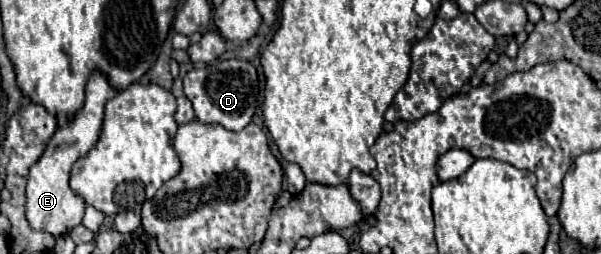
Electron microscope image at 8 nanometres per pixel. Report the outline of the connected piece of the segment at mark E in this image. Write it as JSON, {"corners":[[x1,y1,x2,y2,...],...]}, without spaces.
{"corners":[[95,71,87,83,87,89,85,89,83,109,65,127,59,127,55,131,55,135,47,143,43,155,39,157,39,161,29,169,25,215,33,229,39,229,39,231,59,237,59,235,71,233,73,227,81,225,85,203,71,191,69,173,71,173,73,163,77,159,85,157,85,153,89,153,89,149,93,149,93,145,97,145,97,137,101,135,105,105,115,95,117,95,117,91,109,85,107,77,99,71]]}

